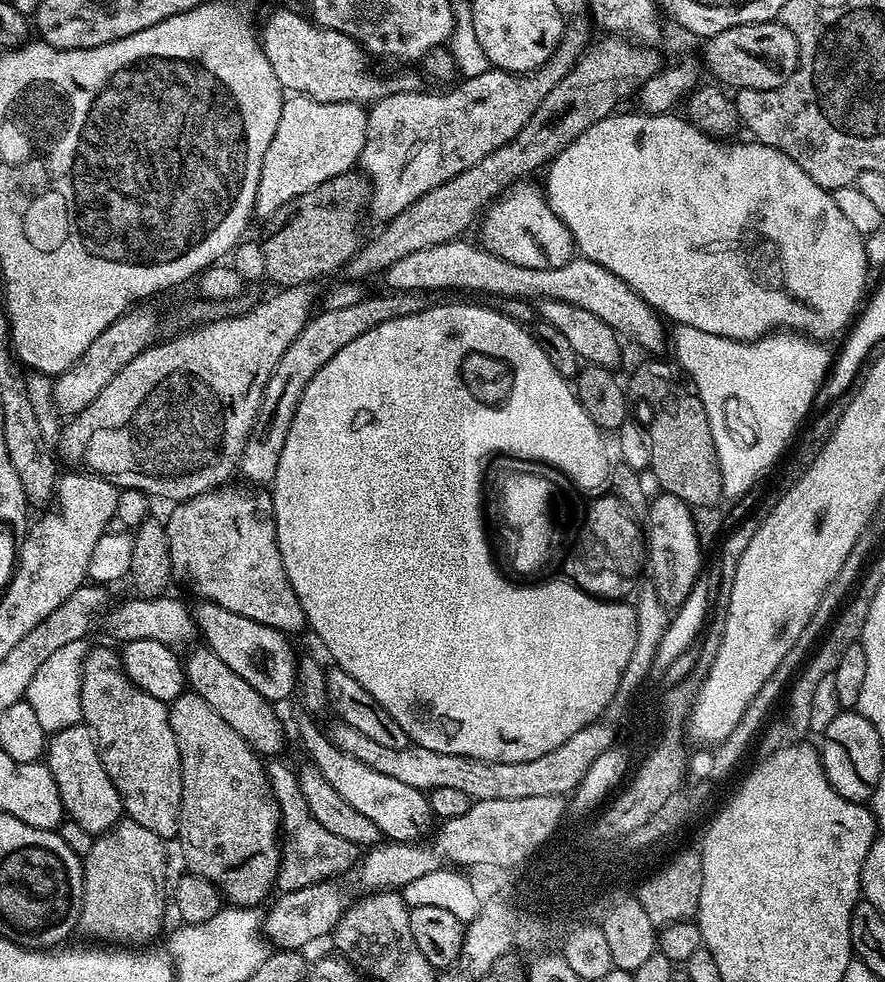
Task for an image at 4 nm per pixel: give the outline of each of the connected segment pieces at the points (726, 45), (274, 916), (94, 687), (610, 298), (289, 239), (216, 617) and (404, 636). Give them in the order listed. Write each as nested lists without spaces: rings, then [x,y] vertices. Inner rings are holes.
[[[743,24],[707,37],[703,63],[721,85],[732,90],[774,90],[794,74],[800,61],[798,42],[785,24]],[[708,63],[708,66],[707,66]],[[732,87],[732,88],[731,88]]]
[[[339,879],[323,880],[306,886],[302,890],[277,895],[276,905],[264,916],[263,933],[269,945],[277,949],[304,950],[315,940],[331,937],[337,922],[350,907],[348,892],[340,885]]]
[[[95,648],[84,659],[81,671],[82,720],[96,739],[96,749],[118,790],[127,819],[154,830],[165,842],[180,831],[182,766],[178,742],[170,726],[168,704],[150,698],[124,673],[119,655],[108,648]]]
[[[467,239],[447,240],[444,244],[406,254],[383,273],[382,279],[392,290],[424,291],[432,288],[457,288],[460,292],[485,292],[488,296],[500,296],[504,300],[558,300],[582,306],[590,314],[598,314],[606,326],[610,326],[625,341],[633,340],[648,354],[660,354],[666,348],[665,321],[655,308],[651,308],[622,278],[598,266],[593,260],[573,258],[557,268],[531,268],[506,262],[479,243],[467,244]]]
[[[353,170],[343,172],[318,186],[314,190],[306,190],[306,194],[298,194],[286,206],[282,206],[275,214],[267,217],[264,228],[264,237],[259,241],[262,246],[262,254],[266,258],[266,277],[273,280],[280,288],[293,288],[296,284],[311,285],[312,280],[320,280],[323,276],[328,276],[331,272],[336,272],[345,267],[348,261],[356,255],[354,242],[350,234],[350,242],[338,242],[340,236],[346,232],[348,222],[352,222],[352,214],[360,200],[368,200],[370,195],[370,185],[368,177],[359,171]]]
[[[199,601],[197,605],[192,610],[193,620],[201,639],[204,638],[203,643],[218,658],[221,658],[222,662],[230,667],[230,670],[241,675],[264,700],[271,704],[278,704],[291,693],[292,695],[295,693],[298,684],[296,679],[298,658],[294,656],[294,652],[283,634],[277,631],[277,627],[259,623],[241,611],[226,610],[216,603]]]
[[[433,303],[431,307],[422,310],[420,313],[410,314],[408,317],[394,318],[392,321],[382,322],[372,330],[367,330],[356,341],[350,342],[348,346],[343,346],[336,354],[316,374],[310,379],[302,394],[301,401],[298,402],[297,412],[294,414],[293,422],[290,424],[289,433],[286,435],[286,442],[282,448],[282,456],[278,459],[277,474],[270,483],[272,490],[272,500],[270,499],[270,511],[272,521],[276,524],[276,545],[280,551],[278,561],[279,567],[283,568],[288,575],[288,586],[291,595],[296,595],[296,600],[300,603],[300,608],[304,611],[304,616],[308,619],[310,627],[316,631],[318,639],[324,643],[326,651],[332,655],[331,663],[340,668],[370,698],[374,698],[406,730],[409,741],[413,745],[425,748],[426,750],[438,750],[438,754],[458,754],[459,756],[469,756],[475,760],[493,760],[494,762],[530,762],[530,758],[542,758],[542,754],[550,754],[550,750],[555,750],[557,746],[562,746],[566,738],[574,738],[578,730],[586,726],[597,723],[604,711],[609,711],[612,699],[616,697],[618,686],[622,682],[622,674],[626,670],[626,662],[630,662],[630,654],[634,654],[634,646],[638,638],[636,629],[636,610],[631,603],[625,602],[620,608],[611,608],[608,600],[597,598],[597,600],[584,600],[580,592],[572,592],[572,588],[564,588],[564,584],[551,584],[549,588],[508,588],[496,572],[492,572],[492,564],[488,564],[488,552],[484,552],[484,540],[472,548],[472,544],[452,544],[452,532],[468,532],[468,528],[476,528],[480,532],[480,516],[476,516],[476,480],[480,480],[480,467],[484,465],[484,456],[492,452],[492,448],[504,448],[506,452],[520,452],[524,456],[544,456],[544,460],[552,460],[552,464],[560,464],[560,468],[572,472],[580,484],[600,484],[600,479],[604,478],[610,470],[608,464],[608,448],[604,445],[601,429],[586,414],[586,410],[580,404],[580,399],[576,397],[573,385],[554,366],[550,366],[550,358],[542,354],[542,346],[538,346],[536,339],[532,337],[531,331],[521,321],[511,320],[503,311],[495,312],[492,308],[483,308],[480,304],[438,304]]]

